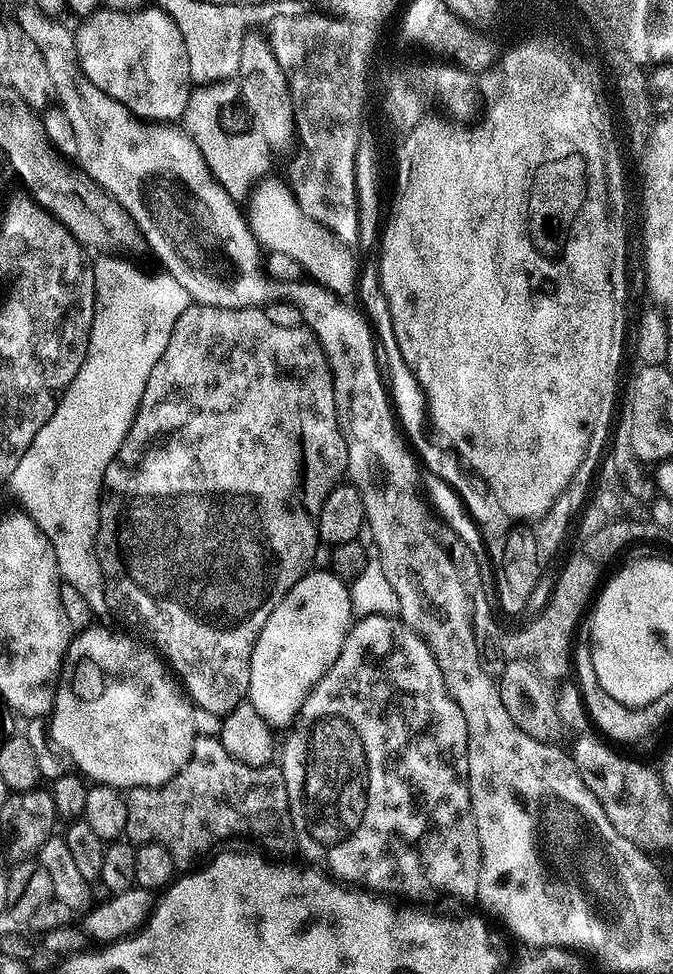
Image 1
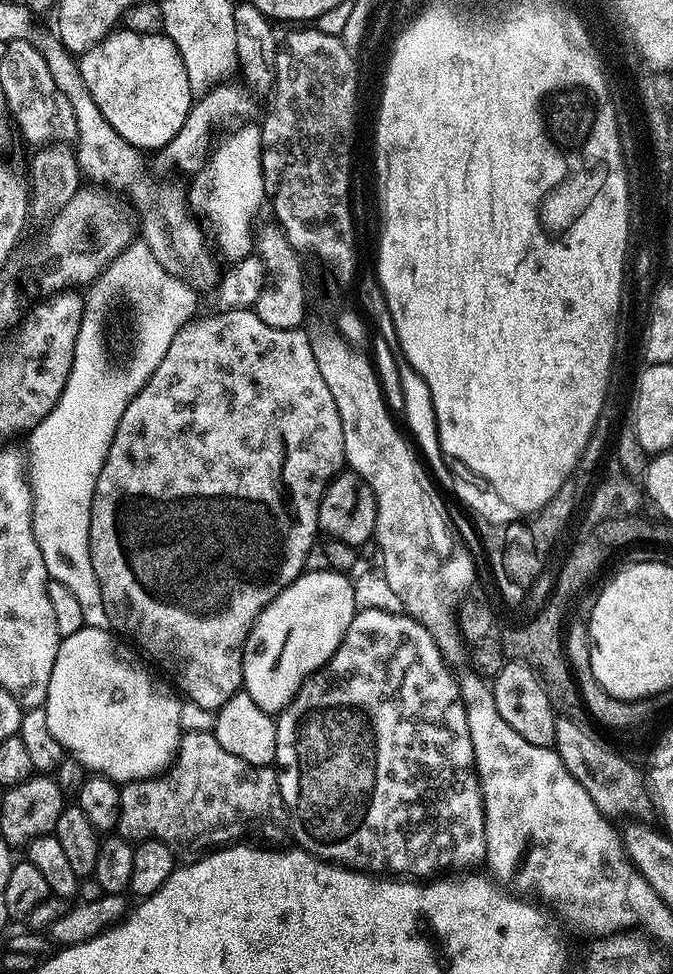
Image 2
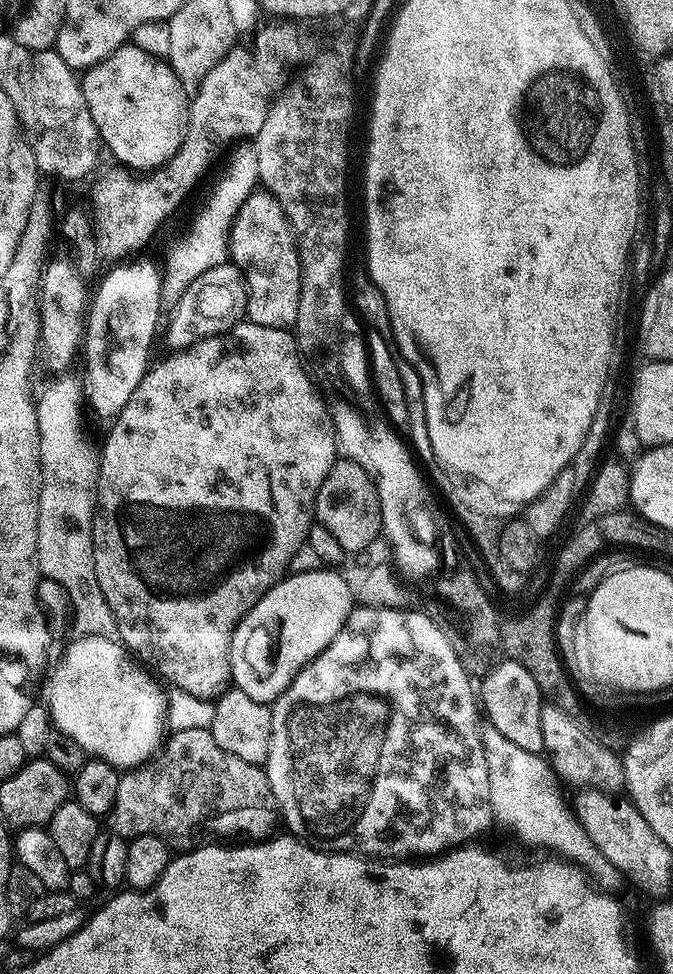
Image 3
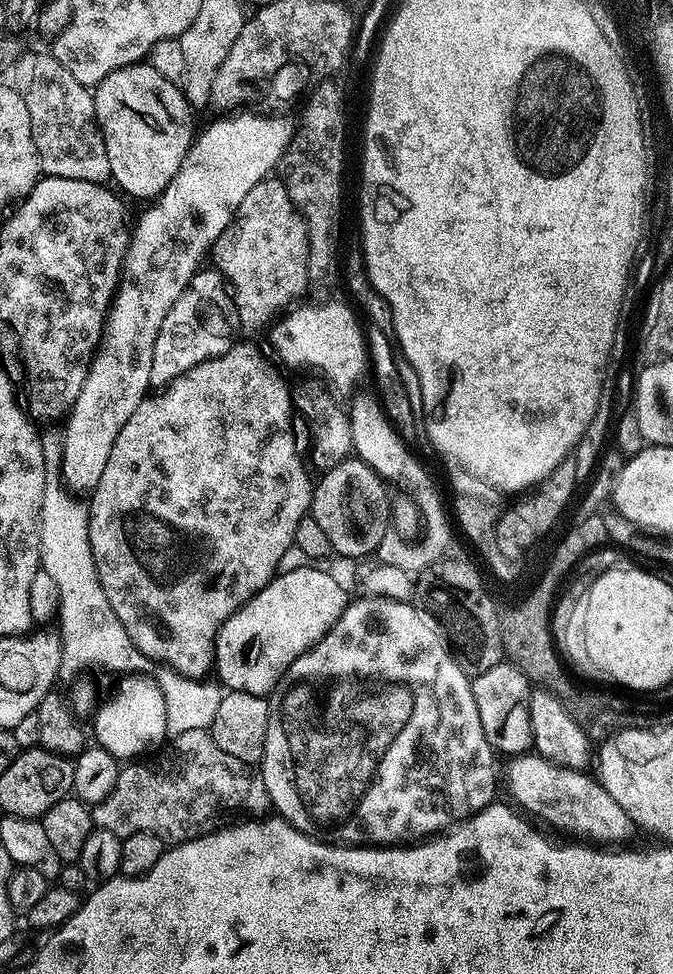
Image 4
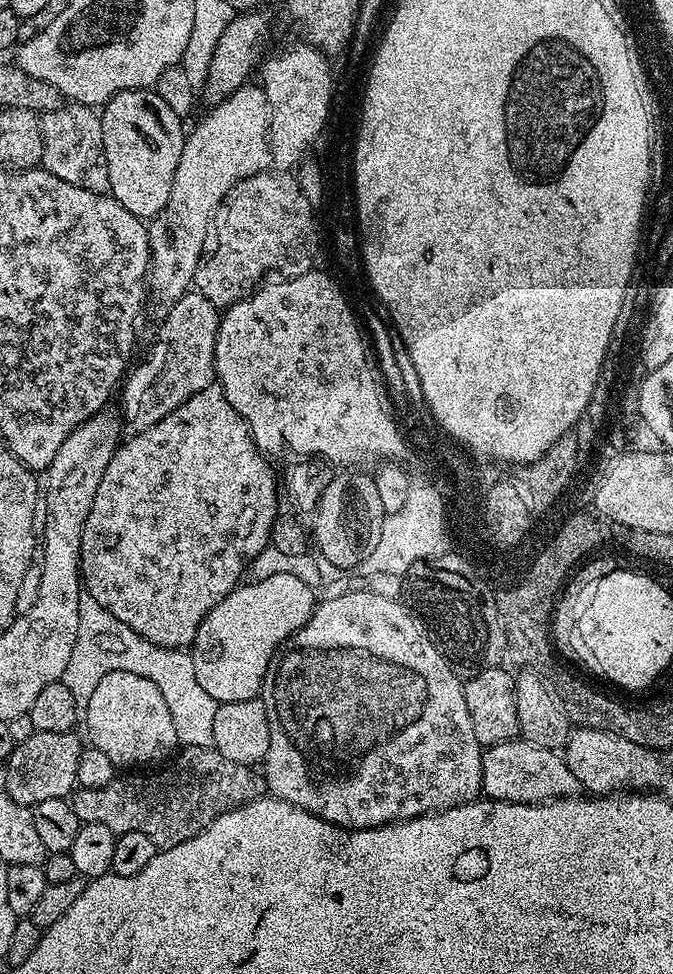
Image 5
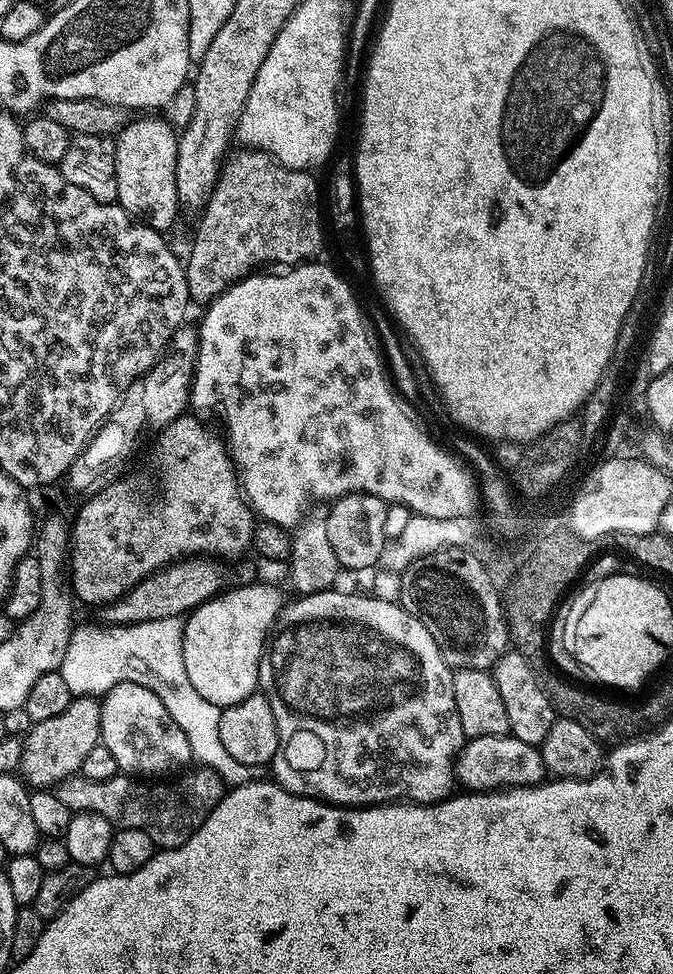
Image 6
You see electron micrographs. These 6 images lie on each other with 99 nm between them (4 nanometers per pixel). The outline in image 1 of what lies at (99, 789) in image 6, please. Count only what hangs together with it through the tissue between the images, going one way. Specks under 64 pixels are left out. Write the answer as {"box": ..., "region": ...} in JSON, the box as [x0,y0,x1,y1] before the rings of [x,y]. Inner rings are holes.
{"box":[124,736,297,870],"region":[[[197,736],[196,741],[192,743],[192,756],[189,757],[186,766],[182,766],[182,770],[178,770],[178,774],[170,778],[170,782],[161,784],[158,788],[127,789],[124,801],[124,836],[128,843],[139,846],[151,842],[166,846],[166,850],[170,850],[170,858],[174,858],[176,867],[180,870],[191,869],[197,862],[203,861],[209,855],[208,844],[220,844],[231,836],[253,840],[265,848],[261,848],[265,853],[276,858],[284,858],[287,857],[284,856],[287,852],[297,851],[296,835],[290,818],[290,802],[286,794],[286,778],[279,767],[246,766],[230,754],[226,754],[222,742],[216,736]]]}

